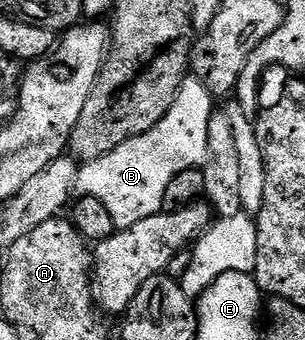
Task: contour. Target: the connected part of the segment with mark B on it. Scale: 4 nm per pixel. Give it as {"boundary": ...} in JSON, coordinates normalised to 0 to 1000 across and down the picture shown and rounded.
{"boundary":[[[607,226],[577,271],[557,329],[544,329],[538,350],[505,376],[492,376],[492,388],[413,412],[413,424],[374,435],[374,447],[305,476],[279,476],[252,497],[246,568],[262,576],[292,571],[334,588],[384,674],[433,668],[452,659],[452,647],[528,626],[544,550],[570,529],[570,518],[584,518],[587,506],[652,497],[666,485],[669,441],[623,438],[633,435],[639,412],[643,421],[649,412],[659,432],[679,421],[682,356],[702,332],[695,300],[702,282],[649,232]]]}

